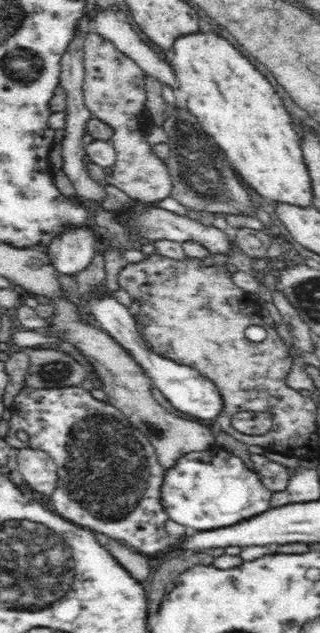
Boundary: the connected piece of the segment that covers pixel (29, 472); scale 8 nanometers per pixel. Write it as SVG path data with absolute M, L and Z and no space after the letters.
M25 446L17 454L17 464L19 464L19 474L25 478L25 482L33 490L47 494L47 496L55 492L59 470L47 452L39 452L39 450Z

